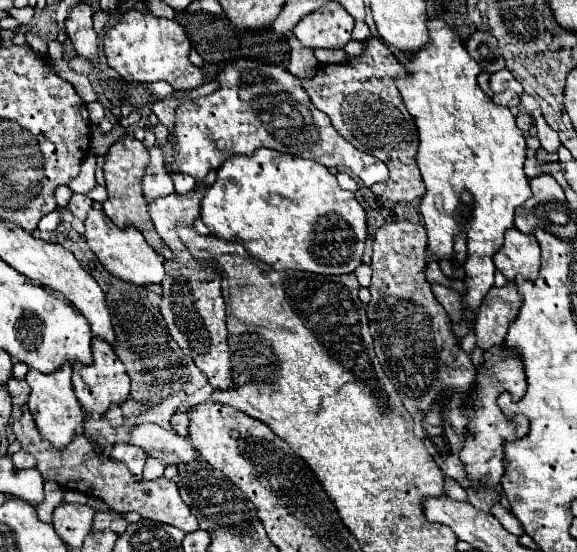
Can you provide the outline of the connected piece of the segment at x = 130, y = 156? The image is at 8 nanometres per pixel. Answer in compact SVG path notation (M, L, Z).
M125 135L121 137L117 143L111 145L107 157L105 157L105 165L103 165L103 173L105 173L105 187L107 187L107 195L109 199L103 203L103 211L105 215L117 225L117 227L125 227L125 225L133 225L137 227L145 241L165 259L173 259L173 253L169 251L169 247L163 243L163 239L157 235L153 221L147 213L147 203L145 197L141 195L141 175L145 173L145 167L149 163L149 151L147 147L135 139L133 135Z

